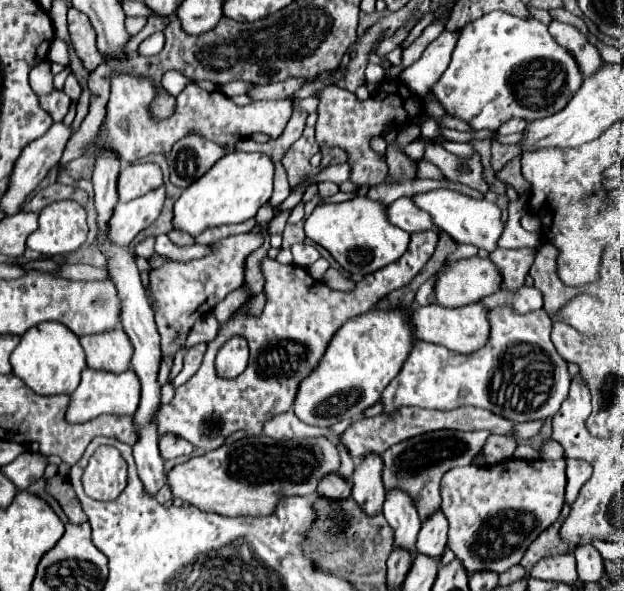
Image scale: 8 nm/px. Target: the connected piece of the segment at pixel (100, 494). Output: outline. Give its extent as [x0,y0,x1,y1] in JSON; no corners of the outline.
[84,446,126,500]

